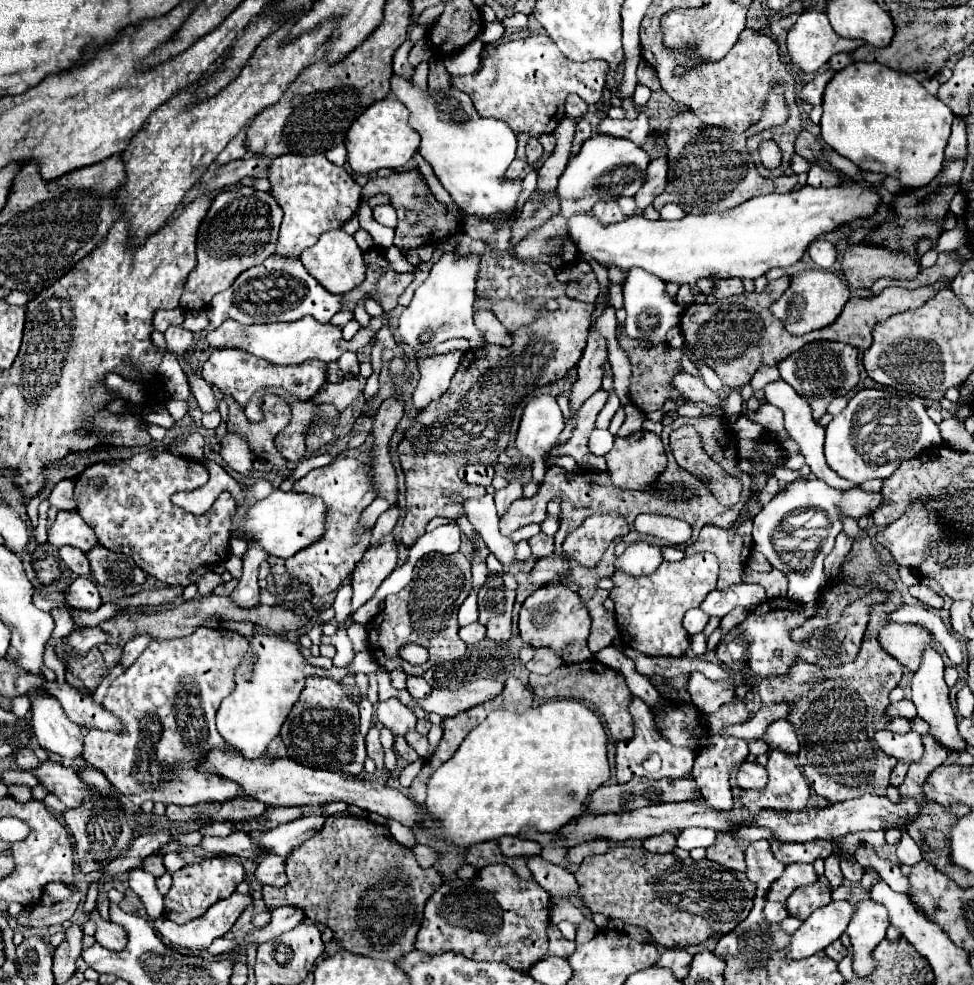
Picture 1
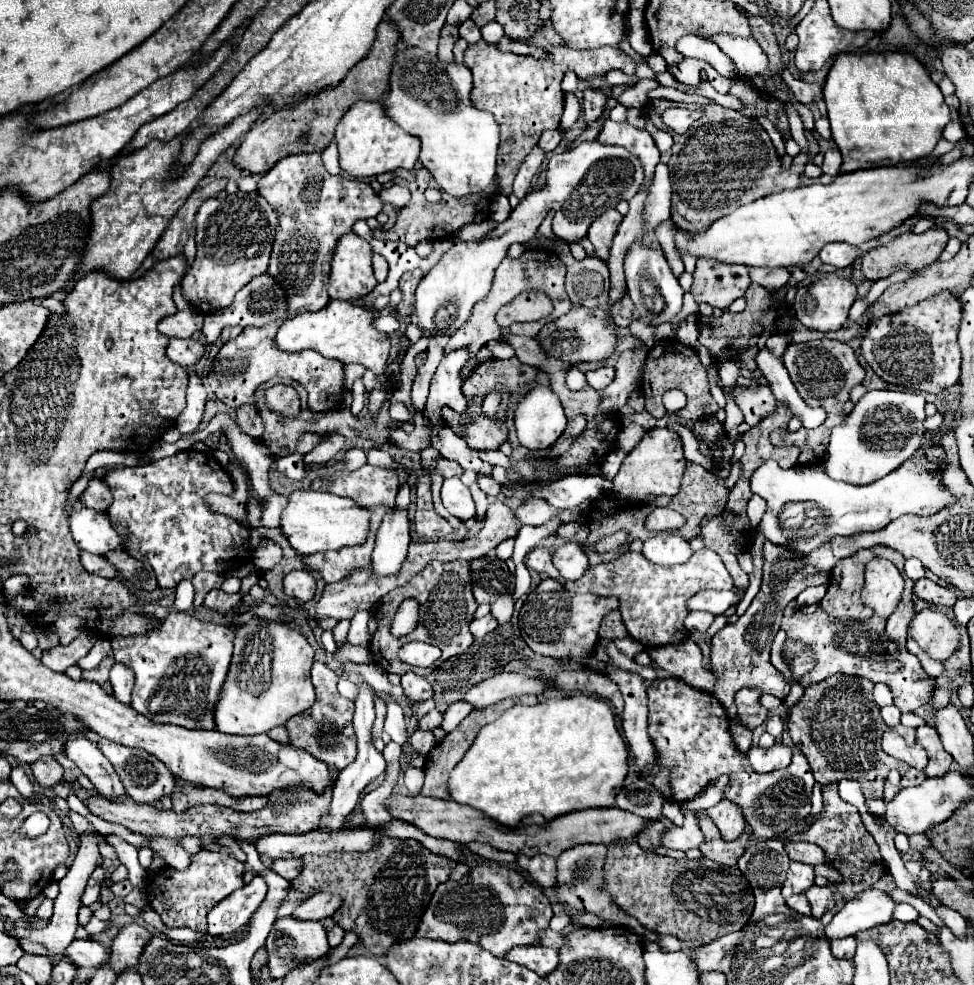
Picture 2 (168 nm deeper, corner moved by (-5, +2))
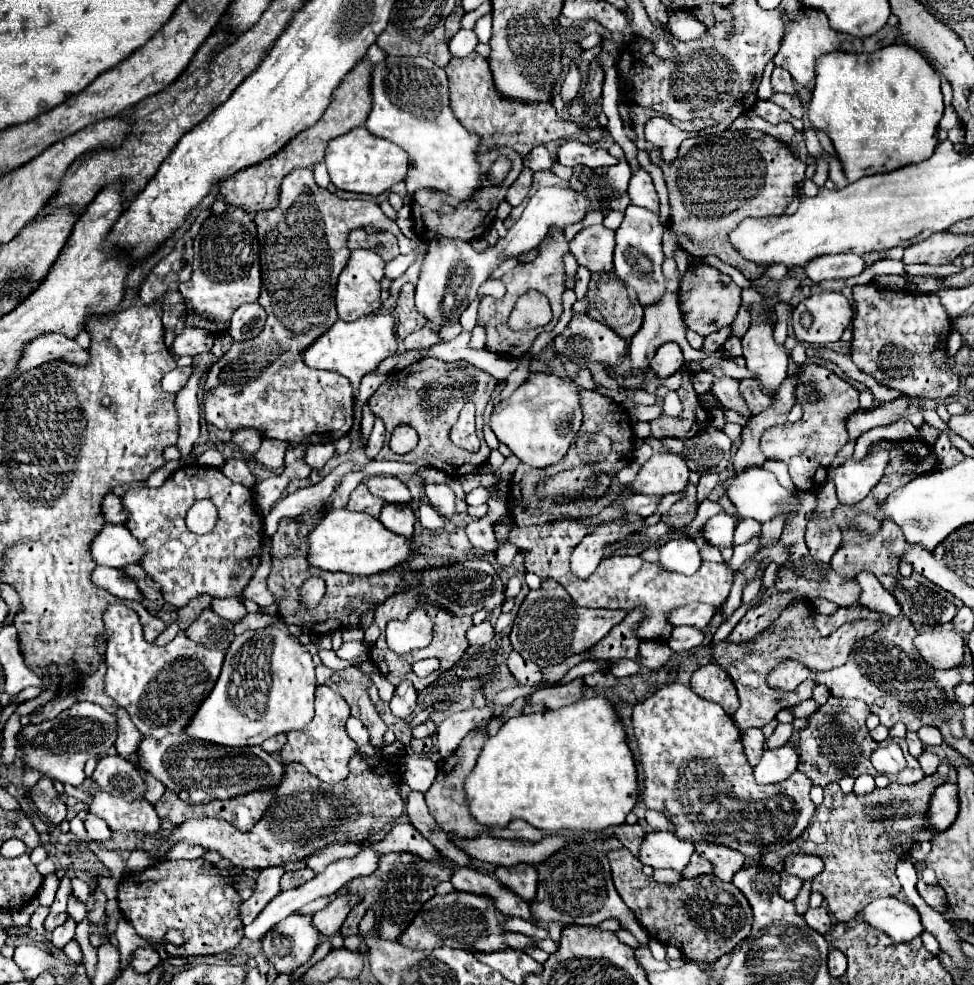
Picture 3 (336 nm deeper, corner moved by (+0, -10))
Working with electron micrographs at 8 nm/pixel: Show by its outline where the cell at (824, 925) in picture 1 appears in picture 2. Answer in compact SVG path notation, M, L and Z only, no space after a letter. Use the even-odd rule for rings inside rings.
M866 888L854 900L834 914L832 922L826 926L826 936L830 940L854 936L860 930L868 930L878 924L888 924L896 902L892 896L880 888Z

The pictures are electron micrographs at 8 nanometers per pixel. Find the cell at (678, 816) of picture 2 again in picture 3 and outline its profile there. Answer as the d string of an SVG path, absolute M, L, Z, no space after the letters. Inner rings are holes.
M693 842L695 850L699 854L703 854L715 868L715 876L721 880L731 880L733 874L743 868L745 856L741 856L741 852L733 852L733 848L725 848L725 846L717 846L717 844L709 844L709 842Z

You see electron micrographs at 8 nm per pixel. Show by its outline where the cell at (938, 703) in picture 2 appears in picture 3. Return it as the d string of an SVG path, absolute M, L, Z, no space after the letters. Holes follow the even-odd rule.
M925 726L925 728L919 728L919 738L921 738L921 742L923 744L927 744L927 746L939 746L941 742L943 742L943 736L941 736L941 732L937 730L937 728L933 728L933 726Z

